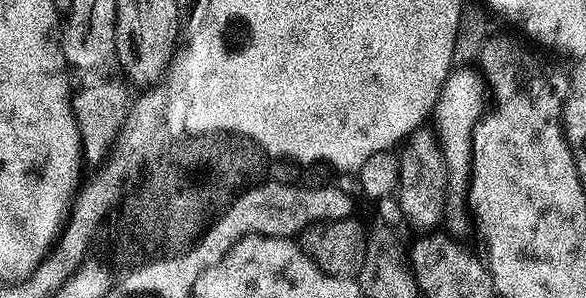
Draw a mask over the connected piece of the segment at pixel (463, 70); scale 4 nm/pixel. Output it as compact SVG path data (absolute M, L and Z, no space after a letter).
M462 65L451 70L450 76L444 81L432 116L432 130L442 149L442 157L451 180L462 178L465 180L471 174L474 127L487 107L488 84L485 78L470 65Z

